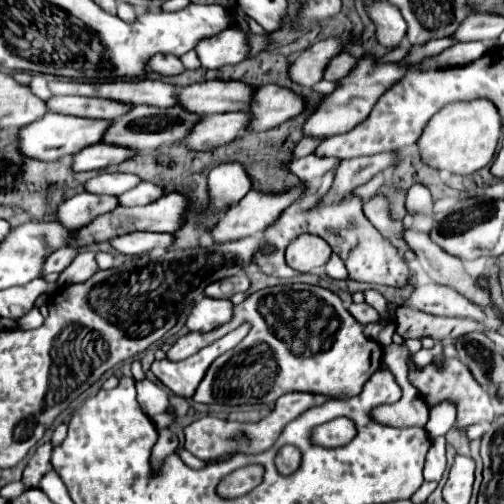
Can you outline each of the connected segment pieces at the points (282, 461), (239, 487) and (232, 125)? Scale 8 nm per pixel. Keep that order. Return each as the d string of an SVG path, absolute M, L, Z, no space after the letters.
M282 446L276 454L276 468L282 476L294 474L300 468L300 462L302 462L300 450L294 446Z
M256 464L234 470L220 480L220 484L216 486L216 492L220 492L222 498L236 498L236 496L240 498L262 482L262 474L264 474L264 468Z
M228 112L228 114L206 116L204 122L198 122L192 128L192 134L184 142L192 150L212 150L240 136L246 124L248 124L248 112Z

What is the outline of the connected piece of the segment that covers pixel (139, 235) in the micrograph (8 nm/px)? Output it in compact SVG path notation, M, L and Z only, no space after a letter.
M132 232L114 238L110 244L114 250L126 256L136 256L154 248L170 248L174 242L172 234L160 234L160 232Z

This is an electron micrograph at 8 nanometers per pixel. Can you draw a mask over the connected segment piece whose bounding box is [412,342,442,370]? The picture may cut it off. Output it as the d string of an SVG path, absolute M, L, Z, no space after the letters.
M436 342L436 346L434 346L434 348L430 348L430 350L422 348L422 350L414 352L414 354L412 354L412 364L420 370L420 368L428 366L428 364L432 362L432 358L434 358L436 354L440 354L440 352L442 352L442 344L440 344L440 342Z

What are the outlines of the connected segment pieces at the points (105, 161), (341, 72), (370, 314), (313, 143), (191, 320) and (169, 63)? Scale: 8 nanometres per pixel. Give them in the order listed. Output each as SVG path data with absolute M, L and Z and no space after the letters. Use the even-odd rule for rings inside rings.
M92 144L80 150L80 154L72 156L72 170L74 172L86 172L86 170L104 170L106 166L116 166L124 160L128 160L134 152L124 150L122 146L114 144Z
M344 52L336 54L334 58L330 58L330 62L328 62L328 68L324 70L324 80L330 80L330 82L334 82L336 78L342 78L342 76L346 76L346 74L348 74L348 70L350 70L354 64L356 64L356 58L354 58L354 56L350 56L350 54L344 54Z
M362 302L362 304L350 304L350 306L348 306L348 312L350 312L362 326L380 320L378 312L376 312L372 306L368 306L366 302Z
M302 138L296 146L294 146L294 158L300 158L300 156L308 156L308 154L312 154L314 152L314 148L320 144L322 140L318 140L318 138Z
M204 298L202 302L198 302L192 308L192 312L186 320L186 326L188 326L188 330L194 330L194 332L210 332L210 330L222 326L224 322L230 322L232 310L234 310L234 304L230 300Z
M156 54L150 62L148 62L150 70L160 74L160 76L178 76L182 74L186 68L180 62L180 58L172 56L172 54Z

